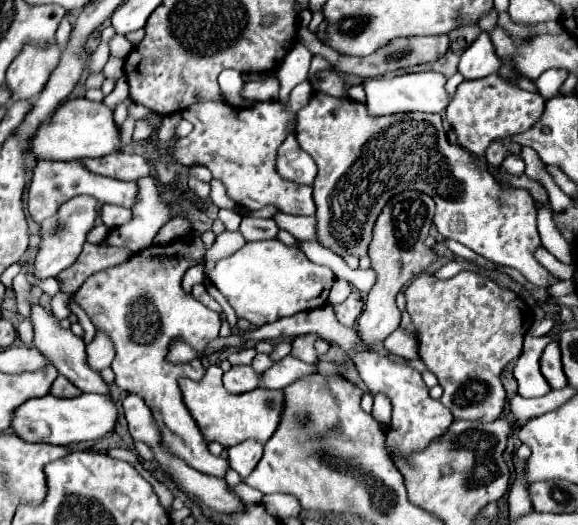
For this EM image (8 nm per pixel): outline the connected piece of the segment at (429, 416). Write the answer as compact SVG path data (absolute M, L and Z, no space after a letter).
M326 304L324 308L318 308L318 310L300 312L294 318L290 316L290 318L280 318L272 324L264 324L260 328L244 332L244 338L248 342L252 342L252 340L254 342L260 342L260 340L274 342L274 340L282 340L284 336L296 338L296 336L302 336L302 334L318 334L320 338L324 338L328 342L330 340L336 342L342 348L342 352L346 356L350 356L350 360L356 366L360 380L364 382L368 392L370 394L386 394L390 398L390 402L392 402L392 422L386 430L386 450L388 450L390 458L396 458L396 456L408 458L414 452L422 452L432 440L442 436L450 428L450 424L454 422L452 412L440 400L430 398L428 386L424 384L420 372L416 372L414 368L410 368L406 364L390 362L386 356L380 356L374 350L366 348L362 344L362 340L358 338L358 332L354 328L346 328L336 320L330 304Z

